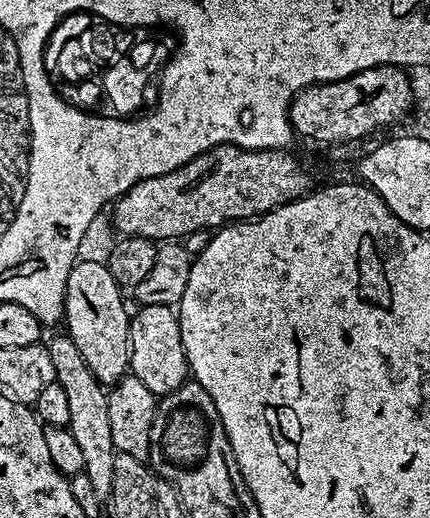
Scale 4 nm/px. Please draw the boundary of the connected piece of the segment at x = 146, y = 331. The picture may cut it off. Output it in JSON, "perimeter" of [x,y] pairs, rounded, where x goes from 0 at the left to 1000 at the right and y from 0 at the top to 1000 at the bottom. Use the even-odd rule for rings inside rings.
{"perimeter":[[[342,589],[328,593],[321,602],[321,608],[314,608],[300,627],[300,705],[305,722],[323,728],[323,736],[333,736],[333,743],[342,743],[342,751],[351,751],[356,763],[367,766],[395,763],[407,751],[423,747],[444,724],[440,699],[426,674],[421,620],[414,602],[388,589]]]}

